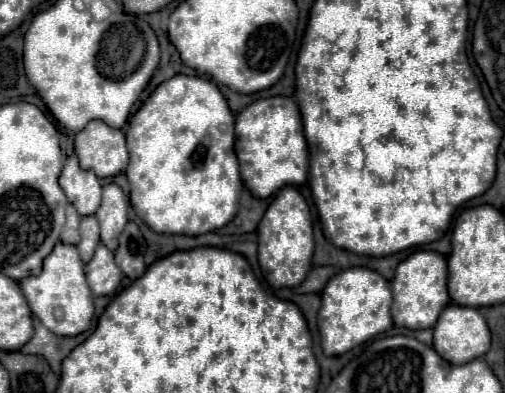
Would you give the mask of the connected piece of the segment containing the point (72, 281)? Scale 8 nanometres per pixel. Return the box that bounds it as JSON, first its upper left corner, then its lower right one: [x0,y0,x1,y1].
[19,243,93,335]

